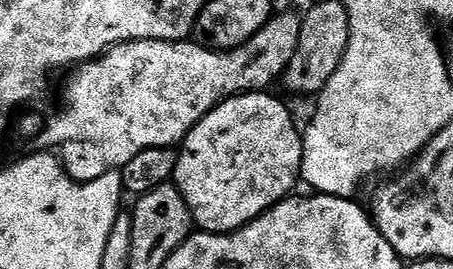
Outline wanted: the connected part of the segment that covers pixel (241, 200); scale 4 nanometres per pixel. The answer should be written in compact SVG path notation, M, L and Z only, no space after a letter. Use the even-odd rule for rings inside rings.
M252 90L242 93L238 96L229 96L219 101L209 114L205 114L197 123L190 128L187 135L183 137L177 148L175 157L175 174L173 183L179 189L179 193L183 196L184 203L187 204L188 211L191 212L191 219L204 232L218 232L226 234L234 232L236 228L243 227L244 224L255 220L261 213L267 211L273 204L279 203L288 195L287 192L294 186L295 180L297 184L297 167L299 164L299 136L297 128L295 132L295 124L291 121L291 116L287 113L287 108L275 96L266 96L268 93L263 90Z

